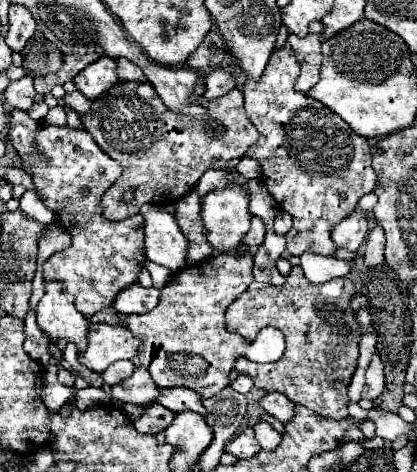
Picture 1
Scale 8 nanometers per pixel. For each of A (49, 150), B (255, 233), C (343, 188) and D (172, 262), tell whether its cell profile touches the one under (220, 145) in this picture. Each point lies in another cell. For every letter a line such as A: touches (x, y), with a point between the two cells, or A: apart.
A: touches (113, 183)
B: apart
C: touches (251, 122)
D: touches (149, 202)

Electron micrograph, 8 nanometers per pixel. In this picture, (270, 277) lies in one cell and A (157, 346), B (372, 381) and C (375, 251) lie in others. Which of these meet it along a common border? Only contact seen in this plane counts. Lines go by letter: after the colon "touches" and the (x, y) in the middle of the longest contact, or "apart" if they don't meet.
A: touches (252, 270)
B: apart
C: apart

